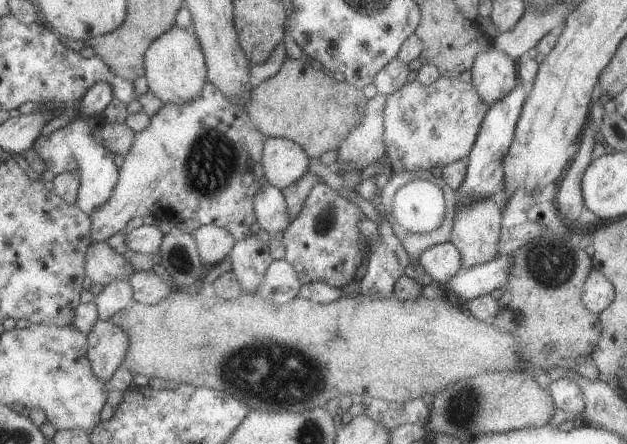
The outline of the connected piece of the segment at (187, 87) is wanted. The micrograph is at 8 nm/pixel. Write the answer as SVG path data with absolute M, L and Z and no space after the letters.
M177 24L168 33L152 42L145 57L149 88L163 103L190 103L198 99L209 81L208 64L201 40L195 29L178 27Z

